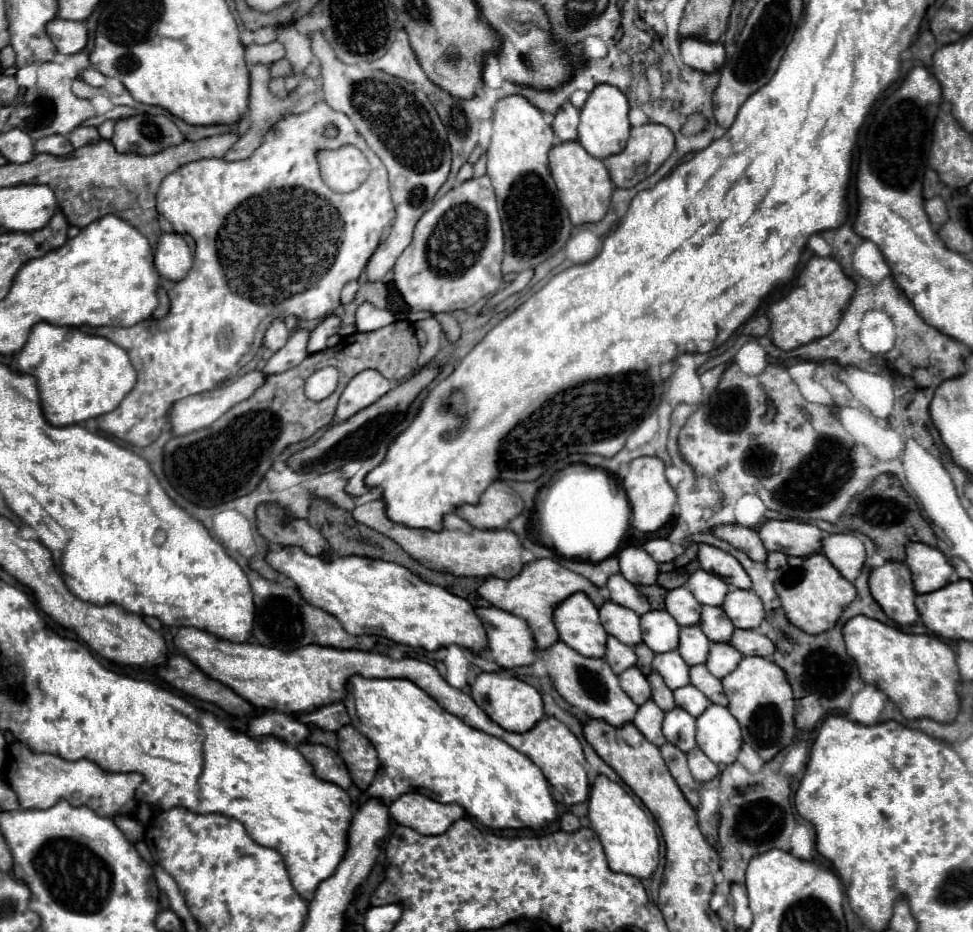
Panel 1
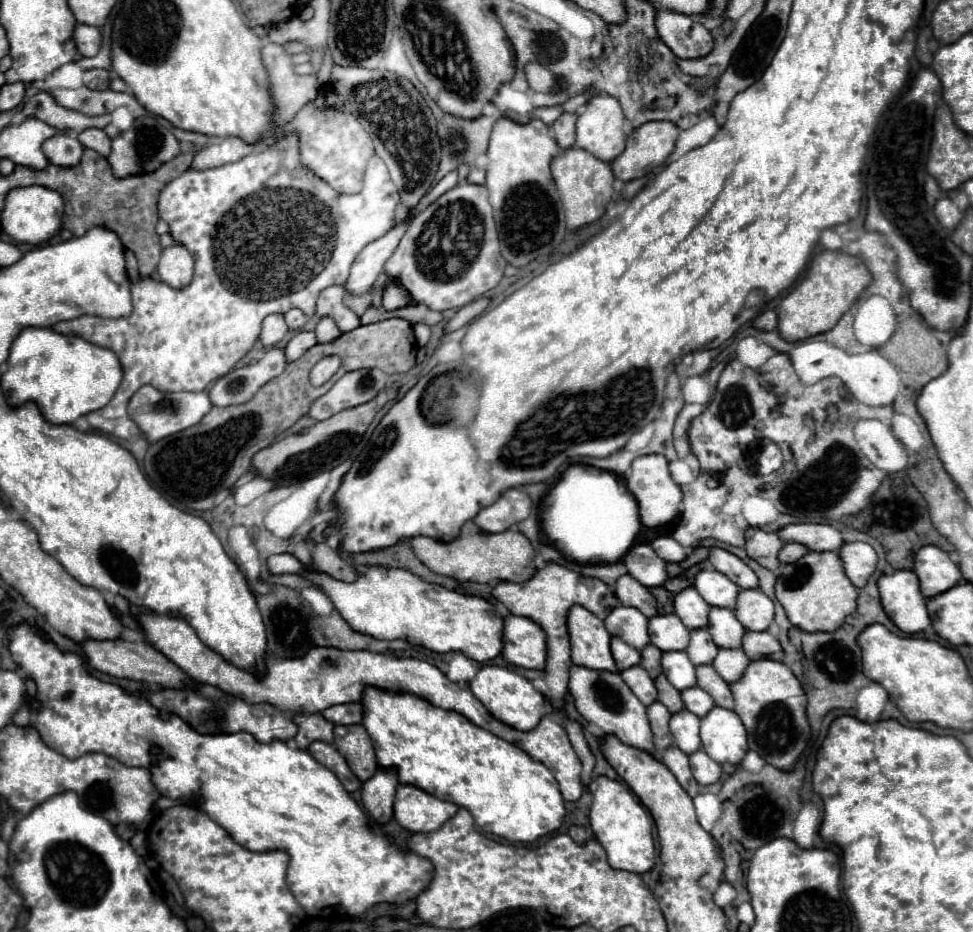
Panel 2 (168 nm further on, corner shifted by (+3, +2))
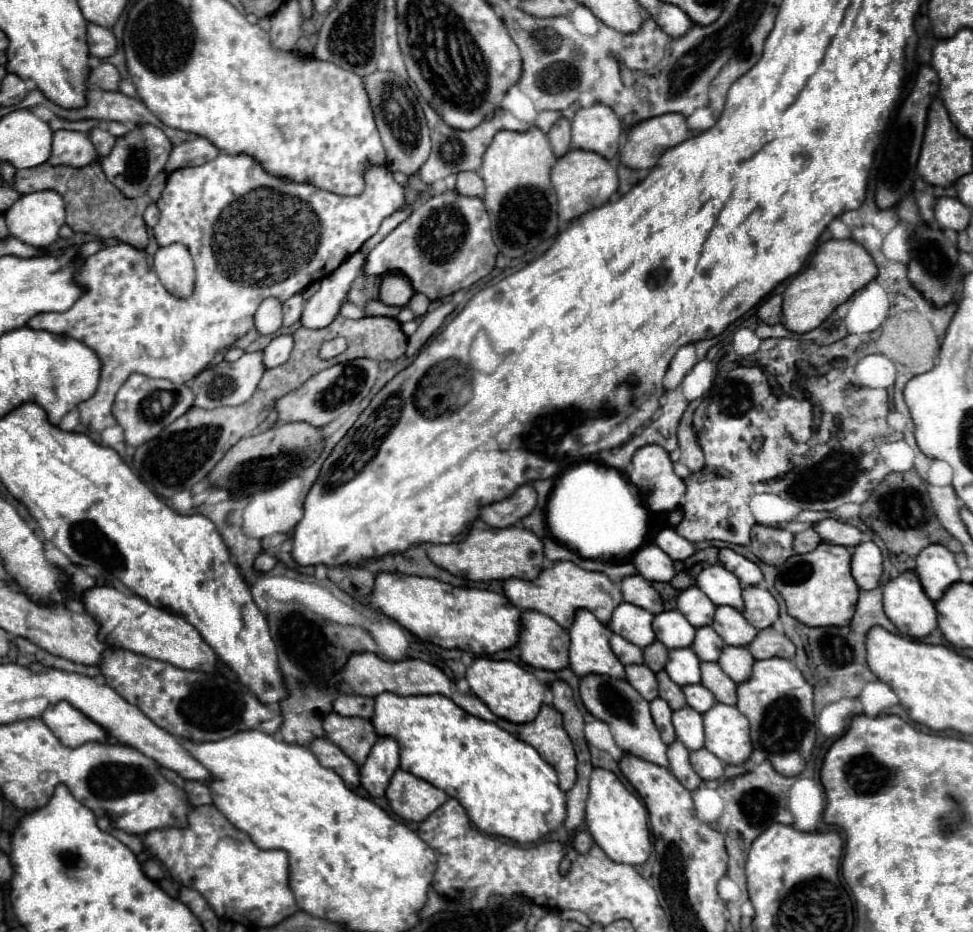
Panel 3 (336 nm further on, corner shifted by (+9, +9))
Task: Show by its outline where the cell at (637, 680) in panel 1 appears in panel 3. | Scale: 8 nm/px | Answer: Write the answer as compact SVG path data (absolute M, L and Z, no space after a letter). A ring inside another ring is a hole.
M631 664L625 668L627 670L627 682L647 700L655 700L659 696L659 686L655 672L651 672L645 664Z

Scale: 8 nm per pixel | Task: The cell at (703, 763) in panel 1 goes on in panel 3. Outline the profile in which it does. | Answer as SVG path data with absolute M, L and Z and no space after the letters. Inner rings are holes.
M705 748L691 752L691 764L703 780L717 780L723 776L725 770L725 764Z

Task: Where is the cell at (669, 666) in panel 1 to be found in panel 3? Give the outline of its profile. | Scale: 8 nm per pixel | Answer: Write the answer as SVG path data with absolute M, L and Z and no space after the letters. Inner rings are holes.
M679 648L679 650L669 650L669 660L665 664L665 672L669 678L679 684L699 684L701 682L701 670L699 670L699 658L691 648Z

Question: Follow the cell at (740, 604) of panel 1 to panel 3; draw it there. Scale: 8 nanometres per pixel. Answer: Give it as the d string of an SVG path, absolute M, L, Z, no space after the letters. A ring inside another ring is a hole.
M749 586L743 590L745 612L743 616L757 630L769 628L779 618L779 604L773 594L761 586Z

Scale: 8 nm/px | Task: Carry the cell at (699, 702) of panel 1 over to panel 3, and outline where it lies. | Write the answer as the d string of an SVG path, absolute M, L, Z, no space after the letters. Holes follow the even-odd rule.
M689 684L683 688L683 692L687 696L687 704L701 714L715 704L715 696L703 684Z

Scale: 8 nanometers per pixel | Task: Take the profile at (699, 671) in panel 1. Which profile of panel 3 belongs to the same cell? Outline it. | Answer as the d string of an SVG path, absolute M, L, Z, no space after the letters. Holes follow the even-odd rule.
M701 662L701 684L713 692L717 702L735 706L737 684L729 676L725 676L717 662Z

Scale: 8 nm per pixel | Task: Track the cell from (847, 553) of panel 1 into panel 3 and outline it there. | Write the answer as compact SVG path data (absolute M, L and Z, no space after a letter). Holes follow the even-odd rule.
M865 540L855 546L851 558L851 572L861 590L873 590L879 586L883 574L883 556L875 542Z

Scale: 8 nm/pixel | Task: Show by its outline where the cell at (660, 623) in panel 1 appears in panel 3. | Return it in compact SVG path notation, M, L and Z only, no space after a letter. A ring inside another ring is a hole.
M677 610L657 614L653 620L653 630L657 634L657 640L663 642L669 650L689 648L693 644L693 636L695 636L695 628Z

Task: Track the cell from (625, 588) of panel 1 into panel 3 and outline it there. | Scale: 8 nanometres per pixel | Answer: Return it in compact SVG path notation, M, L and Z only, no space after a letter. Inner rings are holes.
M627 576L621 580L621 590L623 590L623 600L629 604L635 604L651 614L661 614L663 612L663 602L659 592L651 586L649 580L641 576Z

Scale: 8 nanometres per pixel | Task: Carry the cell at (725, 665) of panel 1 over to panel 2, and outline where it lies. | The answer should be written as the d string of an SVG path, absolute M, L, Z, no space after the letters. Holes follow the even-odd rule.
M737 647L737 649L719 649L719 653L717 653L717 657L711 665L715 667L715 671L727 683L733 683L743 675L745 667L749 665L749 659L747 659L747 655L743 655L741 647Z

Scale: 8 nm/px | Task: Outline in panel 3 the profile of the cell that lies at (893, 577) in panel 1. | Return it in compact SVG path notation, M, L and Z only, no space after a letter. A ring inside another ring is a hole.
M903 572L899 578L887 582L883 586L883 608L885 614L889 616L889 620L899 628L899 632L903 636L911 636L911 638L925 638L927 634L931 634L937 628L937 610L933 600L927 598L919 576L915 572Z

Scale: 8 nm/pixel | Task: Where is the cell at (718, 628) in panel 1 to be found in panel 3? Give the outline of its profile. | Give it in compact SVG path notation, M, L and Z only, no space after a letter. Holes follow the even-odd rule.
M717 606L715 620L711 626L727 646L747 646L749 640L753 640L753 636L757 636L759 632L745 620L739 610L729 606Z

